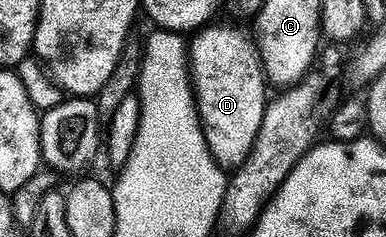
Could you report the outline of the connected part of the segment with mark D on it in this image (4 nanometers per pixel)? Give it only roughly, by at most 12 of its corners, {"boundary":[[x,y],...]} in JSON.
{"boundary":[[208,25],[189,75],[209,152],[245,164],[269,101],[256,39]]}

